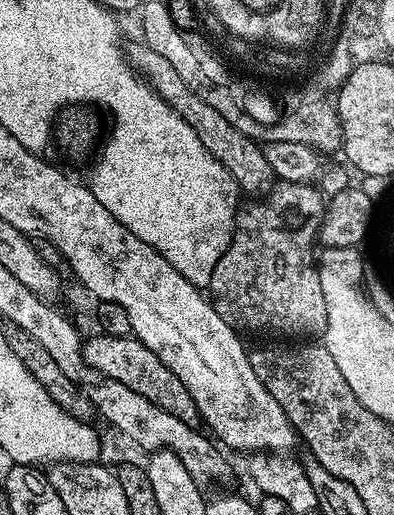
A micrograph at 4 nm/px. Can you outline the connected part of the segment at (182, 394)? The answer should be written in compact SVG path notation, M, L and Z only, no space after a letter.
M130 334L126 336L95 335L90 341L87 339L82 346L83 361L91 371L98 373L99 376L122 382L141 397L155 403L160 410L167 411L168 414L174 415L186 424L194 426L199 423L200 417L188 390L184 390L180 378L176 378L176 374L172 374L172 370L168 370L160 362L160 358L152 354L152 350L148 350L148 346L144 346Z

